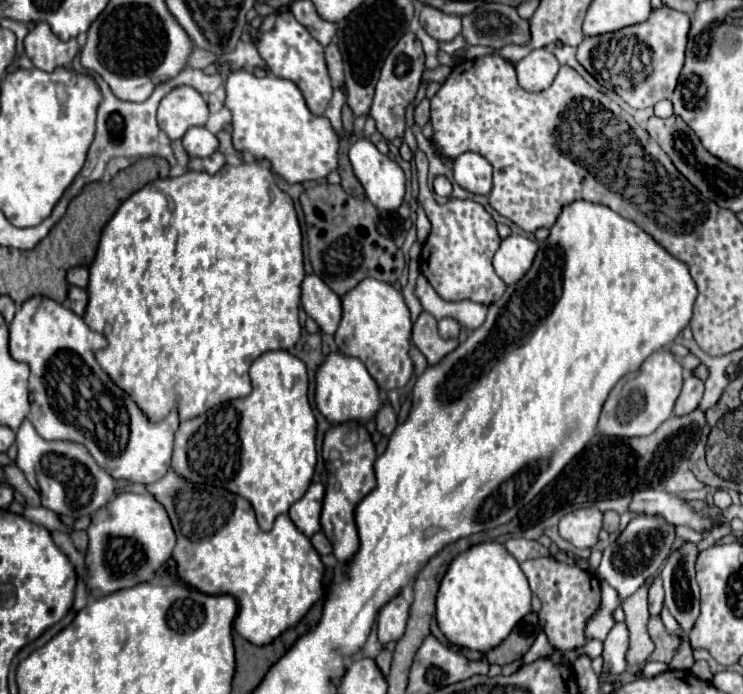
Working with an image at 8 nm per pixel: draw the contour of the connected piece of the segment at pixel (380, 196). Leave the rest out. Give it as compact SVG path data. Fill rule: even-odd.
M368 138L356 140L350 146L348 158L350 158L350 164L352 164L352 170L354 170L356 178L360 180L360 184L362 184L362 188L366 192L366 198L378 210L386 210L386 212L398 210L402 200L404 200L404 192L406 192L406 178L404 178L402 168L394 160L390 160L386 154L378 152L378 148Z

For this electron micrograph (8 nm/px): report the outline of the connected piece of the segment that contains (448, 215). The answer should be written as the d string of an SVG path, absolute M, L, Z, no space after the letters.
M417 150L413 160L419 183L418 200L424 206L426 216L432 224L430 236L422 246L420 272L428 278L428 282L440 294L440 298L448 302L472 300L490 306L506 292L506 284L498 278L498 274L492 268L492 256L500 246L500 236L494 218L486 212L482 204L474 200L450 198L446 204L438 204L432 198L432 191L428 186L426 155Z

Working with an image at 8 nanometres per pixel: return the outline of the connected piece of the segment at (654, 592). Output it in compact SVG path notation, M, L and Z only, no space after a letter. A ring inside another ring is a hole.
M660 576L652 580L652 586L648 590L648 600L650 600L650 616L658 616L662 610L662 602L664 602L664 590L662 590Z

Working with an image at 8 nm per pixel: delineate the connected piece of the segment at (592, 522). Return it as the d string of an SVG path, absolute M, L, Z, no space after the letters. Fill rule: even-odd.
M594 506L580 508L566 514L560 524L560 536L572 542L576 548L592 548L598 542L598 532L602 528L602 512Z

